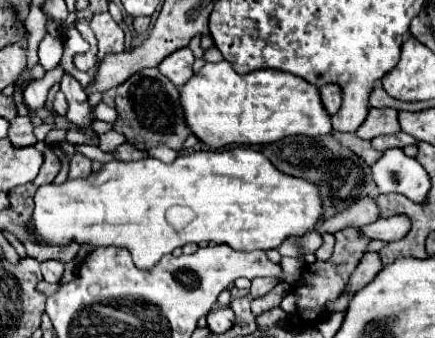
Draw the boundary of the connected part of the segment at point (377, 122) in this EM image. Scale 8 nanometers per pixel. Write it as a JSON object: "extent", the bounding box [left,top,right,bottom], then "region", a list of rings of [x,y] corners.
{"extent":[356,109,400,139],"region":[[[370,109],[368,119],[360,125],[360,129],[356,131],[356,135],[360,139],[374,139],[378,135],[394,135],[400,131],[400,123],[398,123],[398,113],[392,109]]]}

